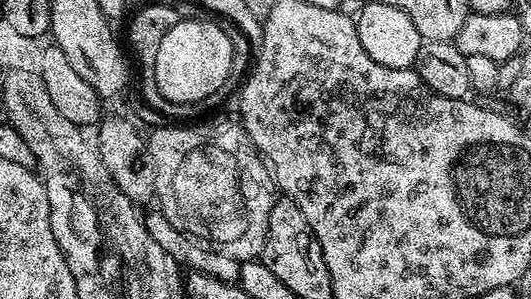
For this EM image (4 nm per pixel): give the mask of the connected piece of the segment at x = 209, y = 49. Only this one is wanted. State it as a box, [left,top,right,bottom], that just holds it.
[155,18,233,108]

